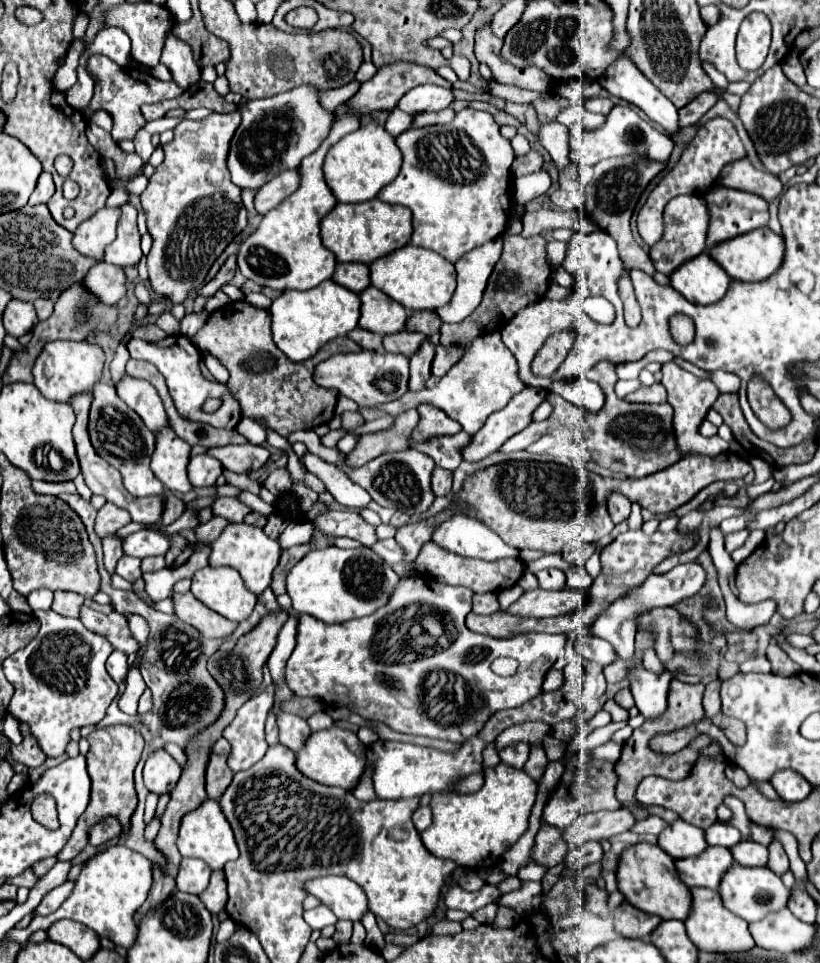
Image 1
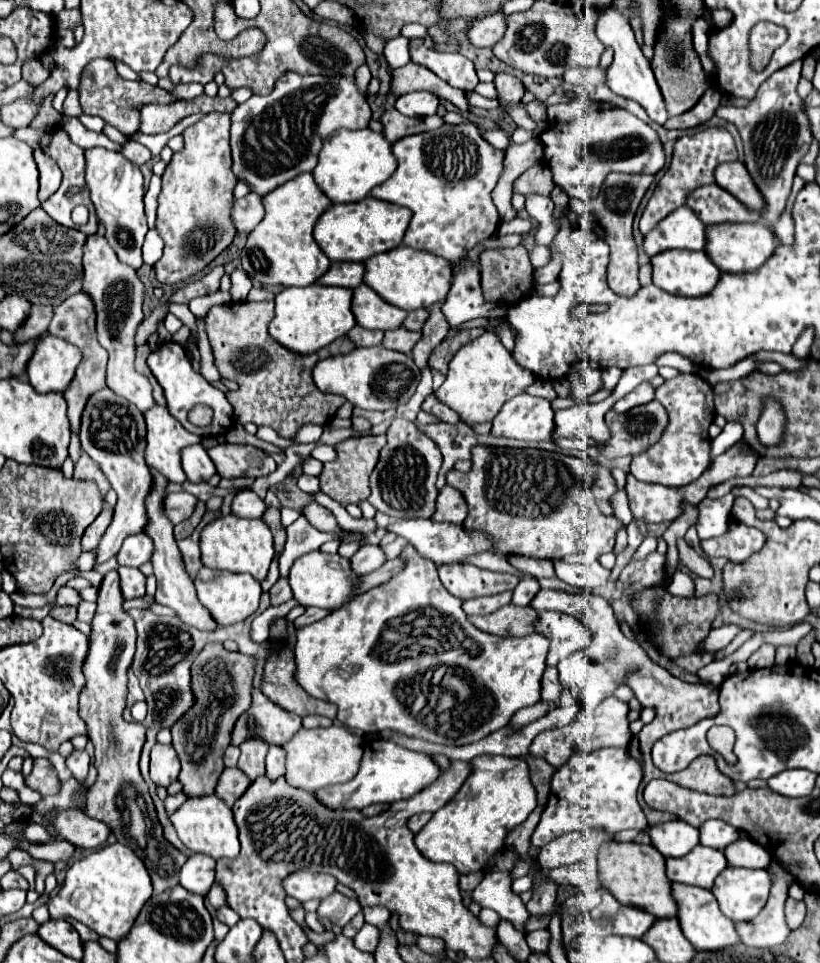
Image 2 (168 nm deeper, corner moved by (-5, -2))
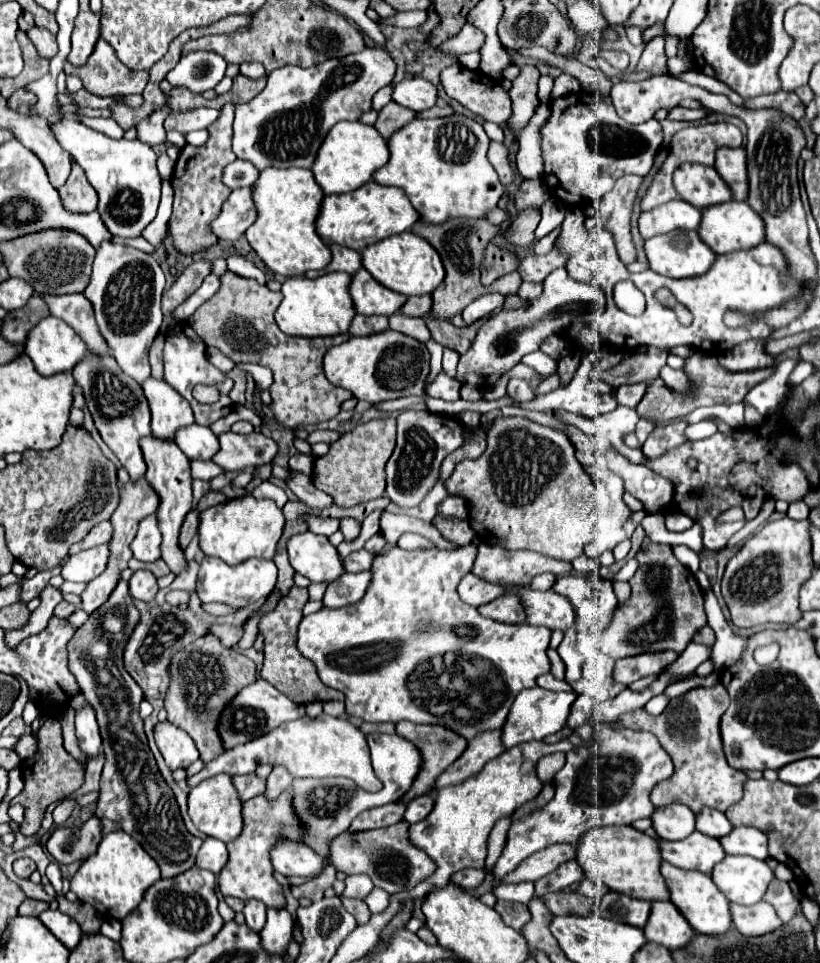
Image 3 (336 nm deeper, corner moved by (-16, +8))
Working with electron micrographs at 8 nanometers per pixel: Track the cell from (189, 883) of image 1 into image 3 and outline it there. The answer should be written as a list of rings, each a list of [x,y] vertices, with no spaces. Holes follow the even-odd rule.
[[[206,837],[198,857],[196,857],[196,865],[200,869],[208,869],[212,873],[220,873],[220,869],[226,865],[228,861],[228,851],[226,851],[226,843],[220,843],[214,837]]]

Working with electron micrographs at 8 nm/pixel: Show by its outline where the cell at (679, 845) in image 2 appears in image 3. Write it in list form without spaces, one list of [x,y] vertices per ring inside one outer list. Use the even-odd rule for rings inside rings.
[[[680,803],[656,807],[652,813],[652,827],[660,839],[678,841],[694,831],[694,813]]]

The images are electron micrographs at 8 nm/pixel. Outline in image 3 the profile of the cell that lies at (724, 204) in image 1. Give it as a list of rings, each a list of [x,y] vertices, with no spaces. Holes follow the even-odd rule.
[[[682,163],[674,171],[674,189],[678,197],[696,209],[726,203],[732,199],[728,185],[714,167],[698,163]]]

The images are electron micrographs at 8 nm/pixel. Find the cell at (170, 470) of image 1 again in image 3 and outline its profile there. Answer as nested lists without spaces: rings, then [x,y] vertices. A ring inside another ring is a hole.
[[[148,377],[142,383],[142,391],[148,399],[152,415],[152,435],[158,439],[174,439],[176,429],[192,425],[192,409],[188,401],[166,381]]]

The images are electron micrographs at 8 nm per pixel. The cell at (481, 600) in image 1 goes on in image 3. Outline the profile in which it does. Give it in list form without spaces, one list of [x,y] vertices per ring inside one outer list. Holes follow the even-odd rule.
[[[468,573],[460,585],[458,585],[458,595],[464,603],[472,605],[472,607],[478,607],[478,605],[484,605],[484,603],[490,603],[494,601],[496,597],[500,597],[504,593],[504,589],[500,585],[494,585],[494,583],[488,583],[472,573]]]

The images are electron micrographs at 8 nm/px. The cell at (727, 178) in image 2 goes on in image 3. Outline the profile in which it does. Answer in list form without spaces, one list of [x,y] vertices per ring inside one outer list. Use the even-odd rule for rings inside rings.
[[[720,147],[716,151],[714,169],[726,181],[734,201],[746,201],[748,197],[748,173],[746,173],[746,149],[744,147]]]

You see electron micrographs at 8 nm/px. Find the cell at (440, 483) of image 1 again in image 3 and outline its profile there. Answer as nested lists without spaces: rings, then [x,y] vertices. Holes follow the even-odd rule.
[[[436,517],[434,523],[436,523],[438,531],[442,533],[442,537],[444,537],[448,543],[456,545],[456,547],[468,545],[468,543],[472,541],[472,537],[474,537],[474,531],[472,531],[472,527],[468,525],[466,519],[464,519],[464,521],[450,521],[450,519]]]

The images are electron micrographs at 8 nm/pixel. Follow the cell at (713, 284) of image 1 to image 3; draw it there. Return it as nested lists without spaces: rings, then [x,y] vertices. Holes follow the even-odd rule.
[[[684,229],[646,239],[644,251],[652,271],[674,279],[702,275],[716,259],[716,253],[698,237],[696,231]]]

